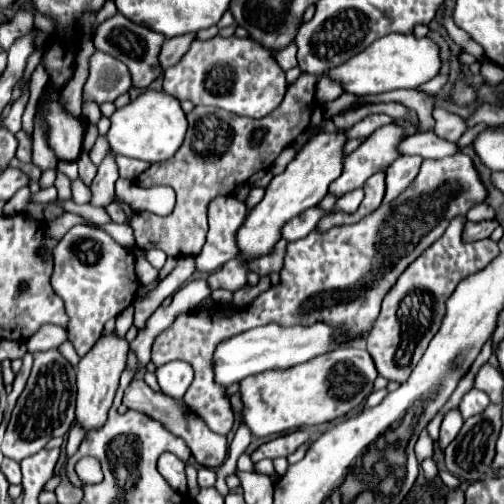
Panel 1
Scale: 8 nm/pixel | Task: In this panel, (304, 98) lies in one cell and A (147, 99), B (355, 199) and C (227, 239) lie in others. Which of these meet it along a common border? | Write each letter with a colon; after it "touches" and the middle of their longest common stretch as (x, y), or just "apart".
A: touches (178, 146)
B: apart
C: touches (207, 221)

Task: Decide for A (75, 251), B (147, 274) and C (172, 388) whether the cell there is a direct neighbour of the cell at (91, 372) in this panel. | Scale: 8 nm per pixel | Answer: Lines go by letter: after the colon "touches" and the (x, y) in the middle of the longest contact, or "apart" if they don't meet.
A: touches (92, 345)
B: apart
C: apart

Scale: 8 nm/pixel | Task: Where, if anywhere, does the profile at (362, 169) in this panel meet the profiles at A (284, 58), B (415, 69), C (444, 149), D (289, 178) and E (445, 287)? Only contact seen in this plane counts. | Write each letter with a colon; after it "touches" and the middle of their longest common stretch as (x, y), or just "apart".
A: apart
B: apart
C: touches (397, 143)
D: touches (339, 175)
E: apart

